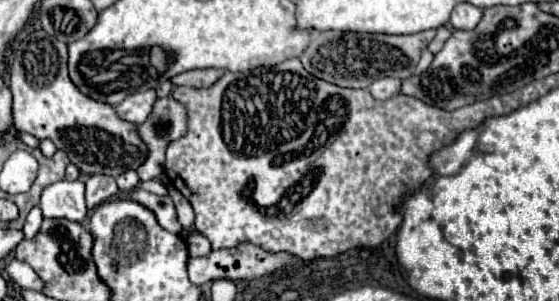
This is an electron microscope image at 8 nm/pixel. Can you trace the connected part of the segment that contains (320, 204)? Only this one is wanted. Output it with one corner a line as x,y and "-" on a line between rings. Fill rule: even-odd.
298,58
284,60
282,64
276,64
272,68
254,68
248,72
226,72
220,80
216,80
210,88
186,88
186,86
176,86
172,90
172,96
176,96
186,108
188,108
188,132
184,138
168,144
166,148
166,162
164,170
170,178
170,182
192,202
194,214
196,214
196,230
204,234
212,250
222,250
222,248
234,248
242,242
250,242
260,246
266,252
290,252
298,256
304,262
324,258
324,256
338,256
342,252
348,252
352,248
376,248
382,244
390,234
396,232
402,216
396,212
396,206
400,204
400,198
404,196
406,190
416,190
424,184
424,180
432,174
428,168
428,156
436,150
442,148
444,144
452,144
464,128
472,128
472,124
480,124
480,120
486,120
488,116
498,116
504,112
512,112
512,108
518,108
520,104
528,104
532,100
532,84
518,88
516,92
504,94
504,96
492,96
488,100
446,112
442,108
432,108
430,104
424,104
422,100
416,100
412,96
396,94
388,100
376,100
368,90
352,90
352,88
340,88
336,84
330,84
326,80
320,80
312,76
310,72
304,70
302,62

